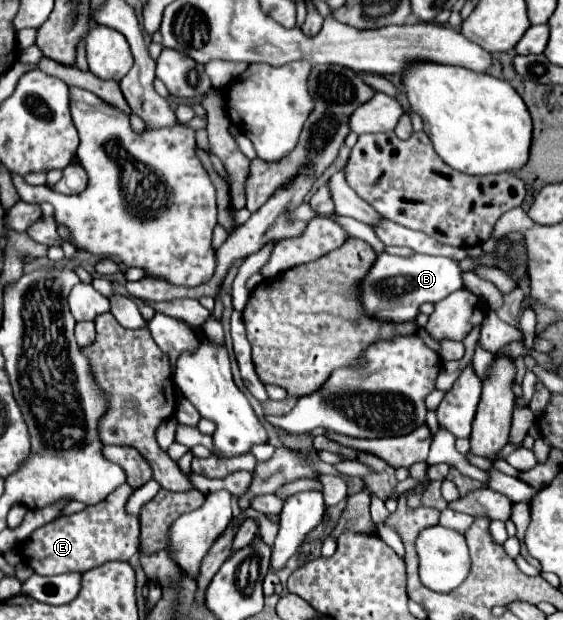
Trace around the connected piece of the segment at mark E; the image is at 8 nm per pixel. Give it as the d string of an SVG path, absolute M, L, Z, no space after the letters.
M129 484L119 486L103 504L87 506L85 510L45 524L31 532L31 536L21 542L19 556L21 562L31 566L39 576L55 576L67 572L87 572L109 560L129 560L139 548L139 518L127 514L125 504L133 488Z

